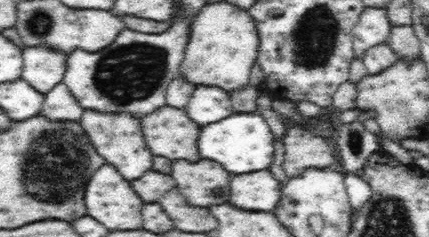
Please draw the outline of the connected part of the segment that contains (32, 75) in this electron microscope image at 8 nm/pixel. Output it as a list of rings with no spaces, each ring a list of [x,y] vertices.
[[[23,47],[23,76],[21,79],[29,83],[35,90],[45,94],[63,83],[63,74],[65,74],[65,62],[67,56],[61,56],[61,52],[53,52],[49,48]]]

